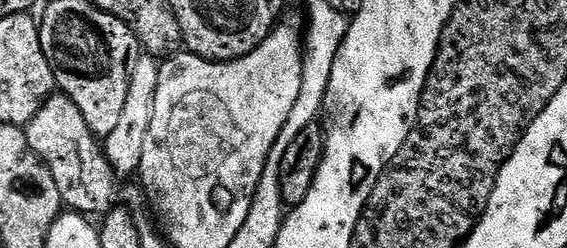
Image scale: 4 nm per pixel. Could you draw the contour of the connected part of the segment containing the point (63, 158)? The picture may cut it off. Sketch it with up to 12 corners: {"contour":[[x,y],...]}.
{"contour":[[48,97],[25,126],[68,210],[116,204],[117,174],[77,103]]}

